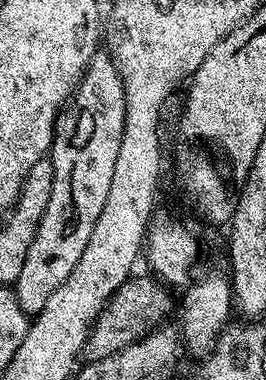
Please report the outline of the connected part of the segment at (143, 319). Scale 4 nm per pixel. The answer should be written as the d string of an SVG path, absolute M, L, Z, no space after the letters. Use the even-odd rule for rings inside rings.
M138 275L129 278L127 283L123 283L115 293L104 304L103 309L89 328L88 337L81 351L81 356L85 362L93 363L102 360L104 357L113 356L121 351L126 345L136 343L144 337L151 325L162 320L172 309L174 309L174 299L171 299L169 288L155 276Z

